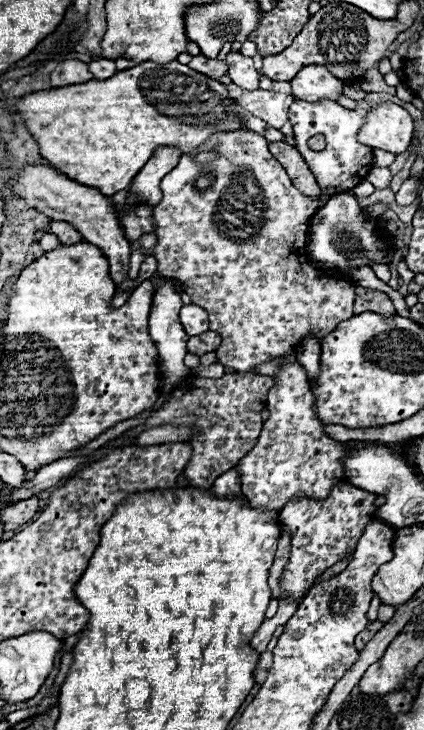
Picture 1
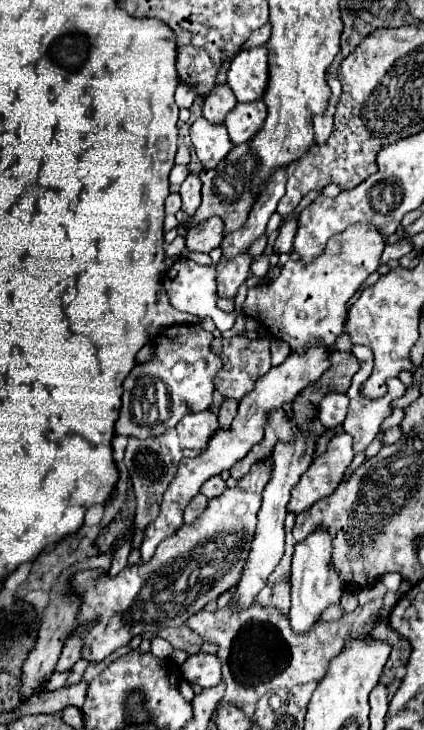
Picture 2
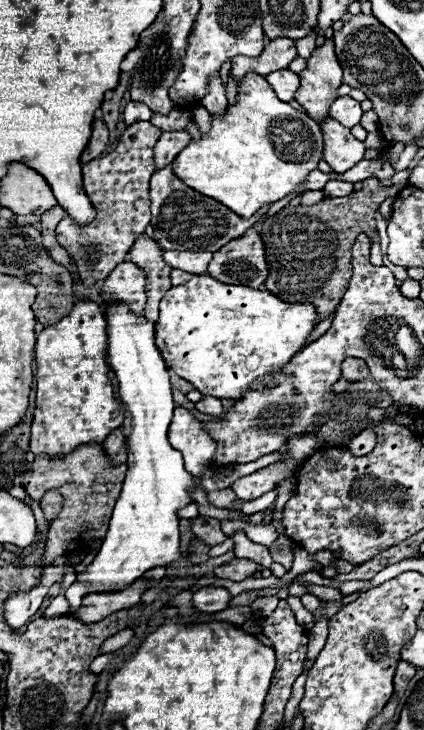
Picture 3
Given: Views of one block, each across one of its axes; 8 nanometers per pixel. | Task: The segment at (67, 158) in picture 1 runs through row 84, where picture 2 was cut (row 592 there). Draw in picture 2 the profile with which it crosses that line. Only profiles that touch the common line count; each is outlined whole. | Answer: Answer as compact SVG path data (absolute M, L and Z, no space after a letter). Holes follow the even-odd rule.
M256 462L236 488L226 488L222 496L208 500L206 510L192 524L182 524L172 536L162 540L148 562L126 566L114 578L102 570L76 572L70 578L70 588L82 598L82 604L72 632L92 624L82 638L82 658L88 662L102 662L134 636L156 634L162 628L180 626L208 602L218 600L220 594L234 588L240 582L254 540L256 514L270 476L272 462Z

